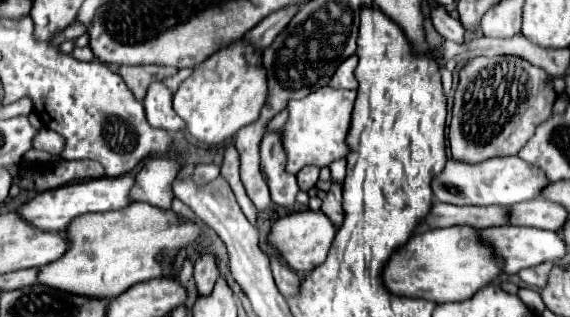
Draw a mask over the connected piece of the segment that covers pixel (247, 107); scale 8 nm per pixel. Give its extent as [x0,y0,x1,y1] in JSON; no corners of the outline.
[173,40,267,144]

